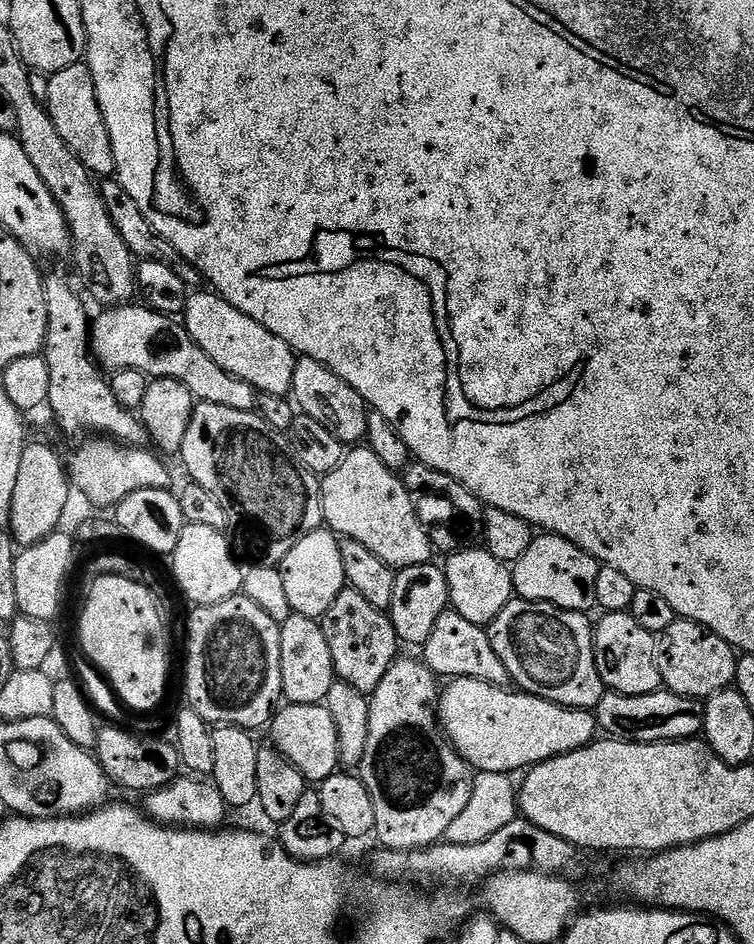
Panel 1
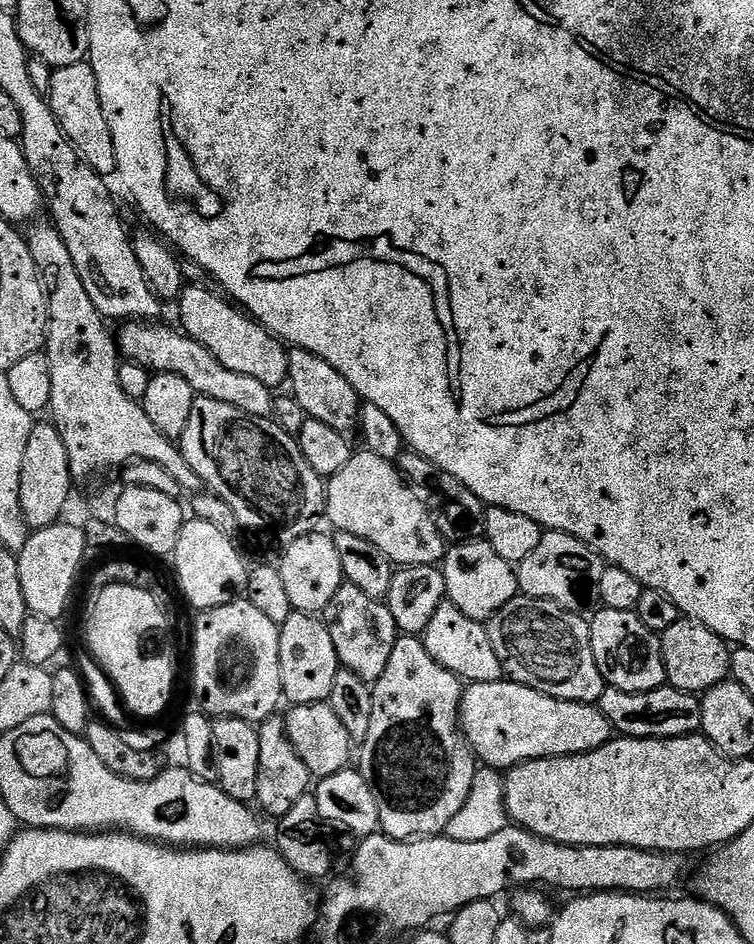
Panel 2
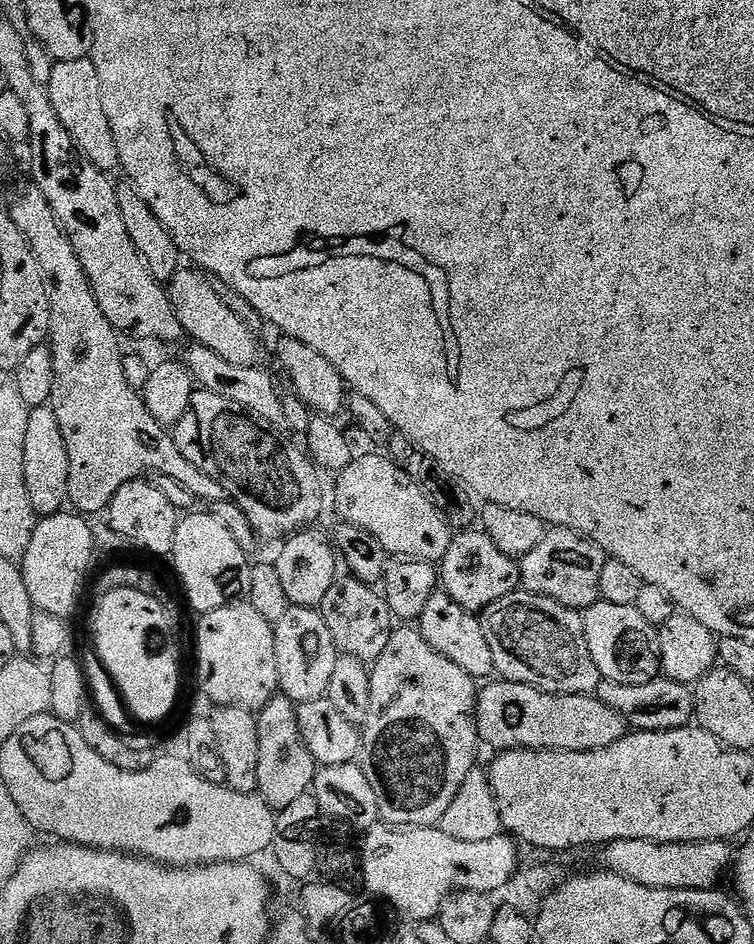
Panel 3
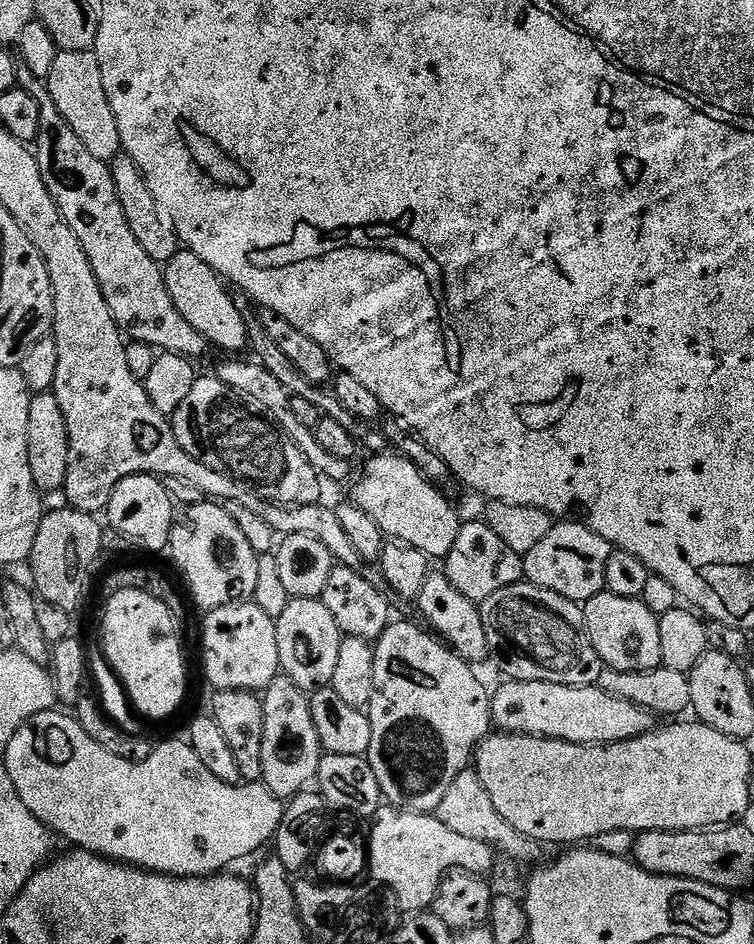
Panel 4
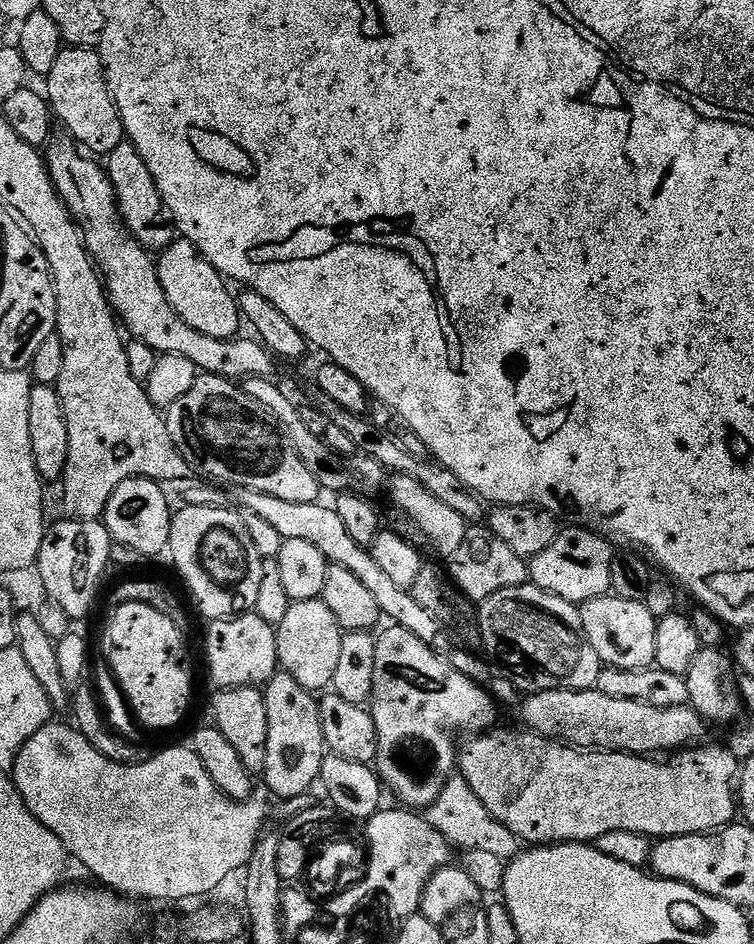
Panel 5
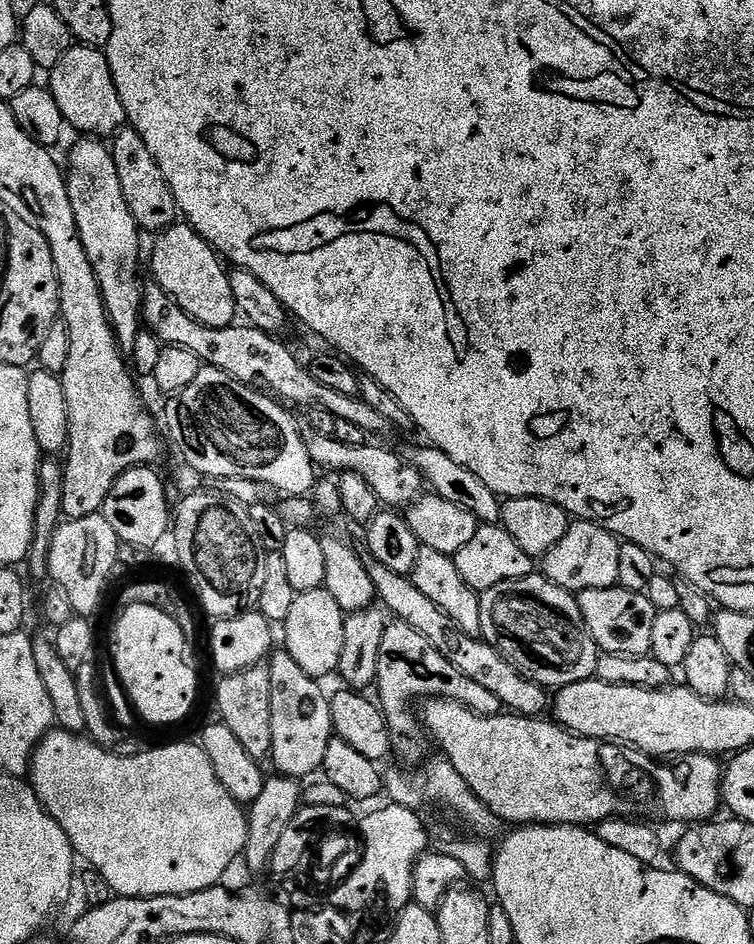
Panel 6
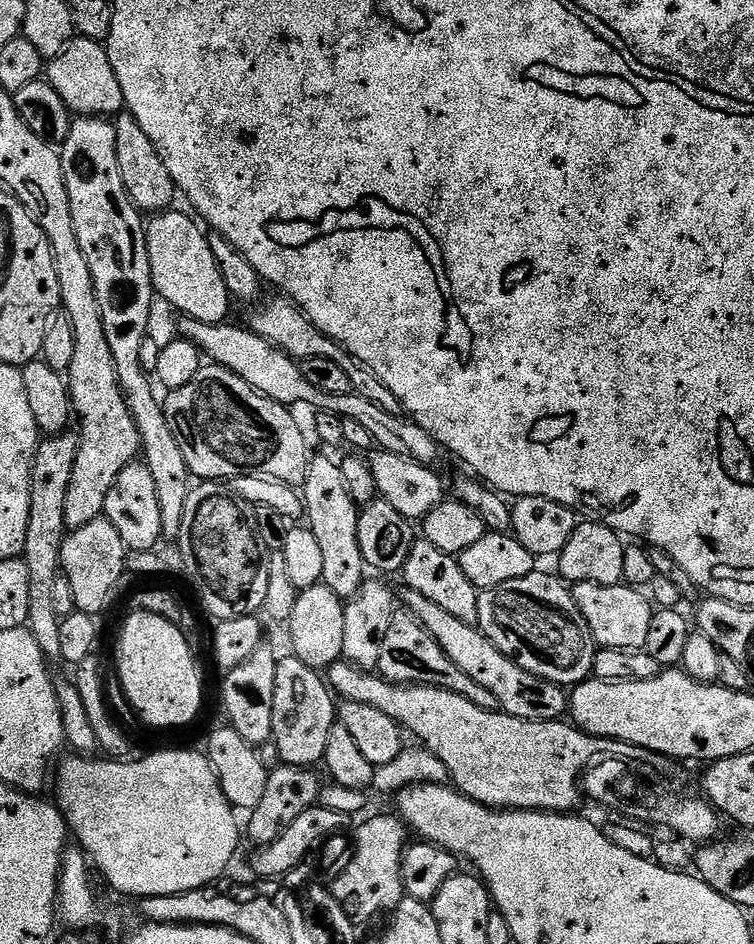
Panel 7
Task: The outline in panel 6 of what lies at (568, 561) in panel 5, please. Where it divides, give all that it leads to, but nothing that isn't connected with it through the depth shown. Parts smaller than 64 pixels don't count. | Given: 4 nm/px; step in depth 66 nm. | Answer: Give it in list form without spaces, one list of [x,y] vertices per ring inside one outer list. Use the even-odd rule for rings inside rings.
[[[573,519],[568,525],[562,542],[558,542],[554,550],[550,550],[543,556],[542,574],[550,582],[562,586],[573,594],[617,587],[620,546],[621,541],[602,526],[589,520]]]

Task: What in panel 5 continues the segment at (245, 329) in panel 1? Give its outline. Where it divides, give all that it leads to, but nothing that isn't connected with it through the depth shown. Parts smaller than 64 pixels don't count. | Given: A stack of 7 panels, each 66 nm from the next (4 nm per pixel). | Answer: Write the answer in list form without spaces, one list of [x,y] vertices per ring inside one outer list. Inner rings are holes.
[[[177,238],[169,248],[159,253],[158,278],[162,282],[162,290],[174,306],[174,310],[186,322],[186,326],[194,326],[202,334],[219,340],[235,340],[236,332],[242,325],[242,313],[237,297],[232,296],[229,281],[220,275],[218,269],[209,260],[205,260],[189,240]]]

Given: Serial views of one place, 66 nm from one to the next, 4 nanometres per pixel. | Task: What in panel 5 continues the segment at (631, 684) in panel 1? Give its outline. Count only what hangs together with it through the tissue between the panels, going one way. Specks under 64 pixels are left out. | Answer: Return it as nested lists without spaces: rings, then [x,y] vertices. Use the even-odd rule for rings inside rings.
[[[615,594],[587,600],[578,608],[578,621],[580,620],[579,627],[582,629],[582,635],[585,640],[590,642],[590,646],[594,646],[594,654],[598,654],[601,665],[630,670],[631,672],[653,667],[656,663],[654,634],[656,633],[657,619],[657,616],[650,614],[650,610],[642,600],[627,600]]]

